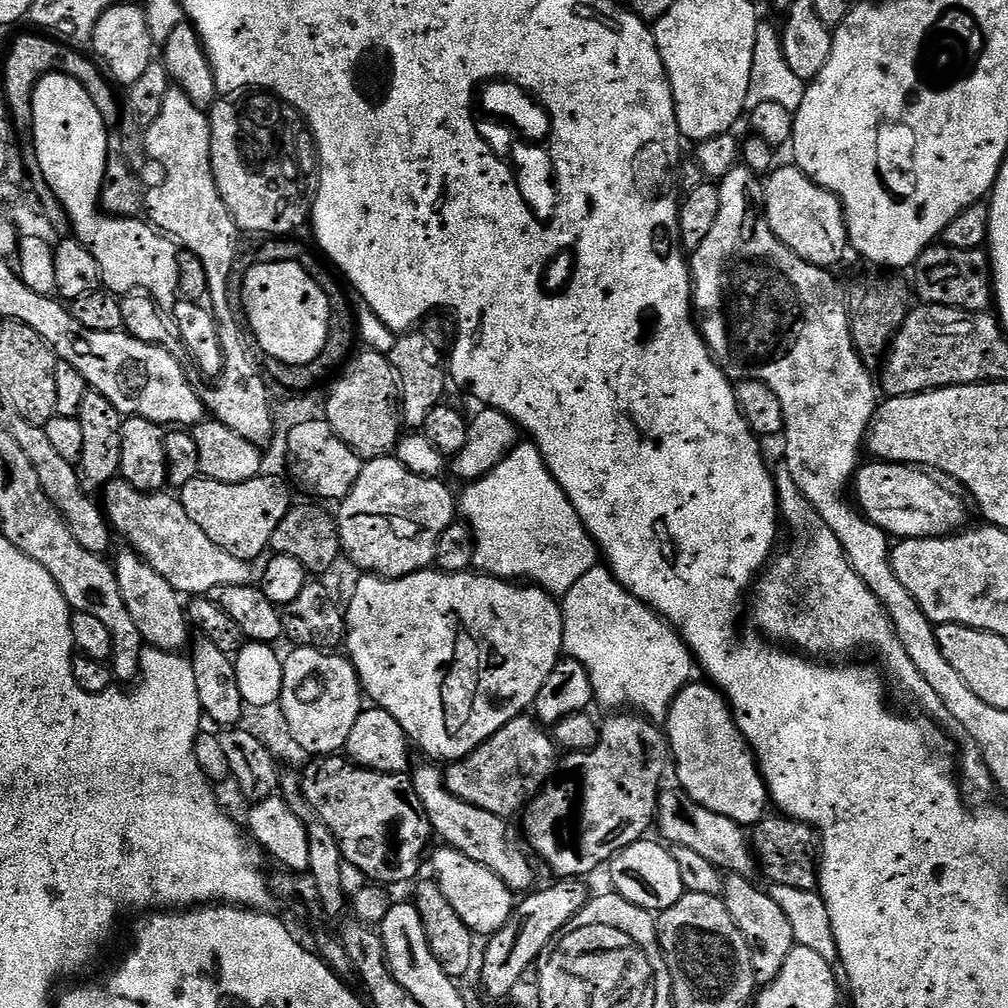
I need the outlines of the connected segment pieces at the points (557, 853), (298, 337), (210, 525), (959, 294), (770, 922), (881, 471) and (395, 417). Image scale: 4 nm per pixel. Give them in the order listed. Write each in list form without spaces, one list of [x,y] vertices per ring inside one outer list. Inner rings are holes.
[[[624,710],[609,716],[612,717],[600,724],[600,740],[590,751],[568,752],[559,757],[560,765],[553,770],[552,780],[546,781],[544,789],[531,797],[523,813],[531,851],[536,851],[548,863],[553,877],[588,878],[595,868],[603,869],[626,846],[645,839],[649,835],[648,827],[651,829],[656,819],[662,791],[660,775],[664,763],[670,760],[665,733],[643,714]]]
[[[277,258],[269,264],[253,263],[251,267],[245,274],[244,314],[263,355],[285,364],[314,362],[328,341],[331,316],[330,302],[321,287],[295,259]]]
[[[267,474],[258,475],[241,484],[201,478],[186,482],[186,486],[179,489],[178,499],[191,521],[215,546],[221,547],[226,554],[232,554],[235,558],[255,562],[264,551],[269,551],[274,530],[278,530],[278,522],[282,522],[289,508],[293,507],[289,481],[284,480]]]
[[[942,242],[937,243],[917,258],[910,272],[910,284],[915,295],[926,304],[937,304],[967,312],[986,312],[994,304],[990,261],[979,248],[967,252],[948,248]]]
[[[729,875],[724,881],[722,899],[730,918],[734,918],[738,930],[746,938],[754,978],[757,985],[763,986],[774,982],[778,970],[782,970],[782,962],[786,962],[790,950],[797,947],[797,943],[786,914],[782,914],[782,909],[769,898],[763,887],[755,888],[752,883],[749,877]]]
[[[887,460],[871,463],[861,463],[857,468],[850,492],[860,515],[890,538],[902,541],[950,536],[969,523],[968,512],[964,509],[965,497],[939,475],[914,464],[889,464]]]
[[[357,351],[335,380],[336,385],[328,392],[328,405],[323,412],[334,434],[364,462],[389,455],[402,435],[396,401],[396,367],[391,359],[383,352]]]

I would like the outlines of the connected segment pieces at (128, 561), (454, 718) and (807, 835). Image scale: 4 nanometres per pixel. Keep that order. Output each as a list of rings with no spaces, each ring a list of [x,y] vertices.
[[[133,550],[125,551],[117,554],[114,567],[118,578],[118,590],[122,590],[122,602],[126,602],[126,610],[130,610],[134,626],[138,626],[138,634],[142,634],[145,645],[149,648],[183,653],[190,644],[190,625],[185,601],[139,553]]]
[[[425,570],[403,576],[397,580],[387,580],[385,576],[364,574],[359,577],[352,597],[346,603],[346,619],[348,634],[346,637],[346,655],[352,661],[354,670],[360,679],[363,695],[368,696],[375,707],[394,714],[398,726],[407,734],[409,741],[416,744],[428,756],[436,760],[451,762],[462,760],[469,756],[482,742],[486,742],[495,732],[502,730],[506,722],[515,716],[523,716],[535,705],[538,690],[550,678],[556,669],[556,663],[564,652],[564,609],[558,603],[557,597],[543,588],[535,586],[517,586],[511,580],[499,580],[496,576],[485,576],[475,570],[466,572],[441,572]]]
[[[783,814],[765,815],[750,832],[750,847],[759,871],[769,885],[794,886],[794,890],[817,891],[818,836],[812,825]]]

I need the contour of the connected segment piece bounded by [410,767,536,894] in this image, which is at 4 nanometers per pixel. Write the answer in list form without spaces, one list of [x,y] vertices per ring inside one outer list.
[[[420,768],[410,776],[414,794],[418,794],[418,802],[422,802],[426,818],[430,818],[433,833],[437,837],[441,836],[444,839],[441,841],[447,847],[466,854],[466,858],[486,866],[495,876],[500,876],[513,894],[527,893],[535,885],[532,883],[536,880],[536,872],[528,861],[529,853],[524,853],[516,845],[516,840],[508,829],[509,821],[505,817],[490,814],[490,810],[470,806],[462,802],[462,798],[450,794],[450,790],[444,785],[441,769],[436,768]]]

